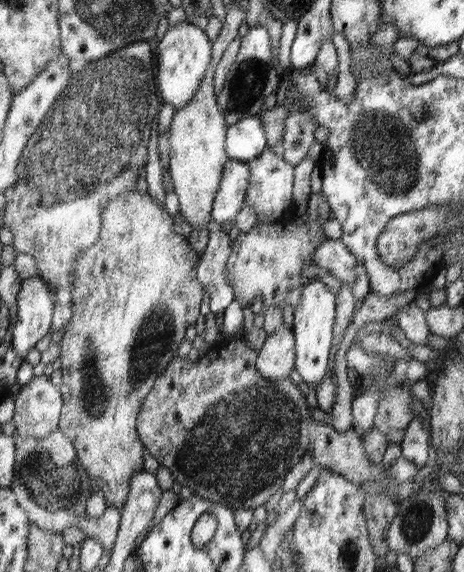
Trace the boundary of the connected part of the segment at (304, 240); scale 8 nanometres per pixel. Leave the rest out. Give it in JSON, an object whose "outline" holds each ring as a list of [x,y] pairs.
{"outline":[[[321,193],[310,196],[308,210],[304,216],[288,225],[273,223],[257,224],[250,231],[240,232],[231,246],[231,255],[226,263],[226,281],[232,285],[234,300],[240,302],[243,310],[251,306],[254,299],[262,296],[264,310],[267,307],[291,305],[294,309],[302,297],[302,288],[310,277],[303,276],[303,269],[313,263],[313,252],[321,241],[328,237],[322,224],[333,221],[328,202]]]}

